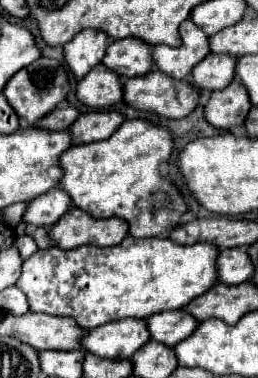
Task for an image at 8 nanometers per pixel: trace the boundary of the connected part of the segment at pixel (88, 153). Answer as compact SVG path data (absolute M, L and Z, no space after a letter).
M131 119L125 121L107 141L93 141L87 145L75 145L61 157L61 167L65 169L65 175L61 179L61 187L69 193L75 207L81 207L89 215L97 215L101 211L101 217L121 217L127 219L131 237L145 239L145 237L159 237L163 233L173 231L181 225L181 217L187 213L187 203L177 189L177 185L159 173L161 163L167 163L173 153L175 137L167 127L155 125L147 119Z

